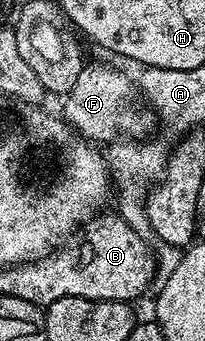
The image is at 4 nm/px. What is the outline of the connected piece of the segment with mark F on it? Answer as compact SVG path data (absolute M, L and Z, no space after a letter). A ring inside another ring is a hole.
M84 63L73 88L65 96L64 118L87 141L104 144L127 126L127 115L135 97L135 86L128 76L103 63Z

